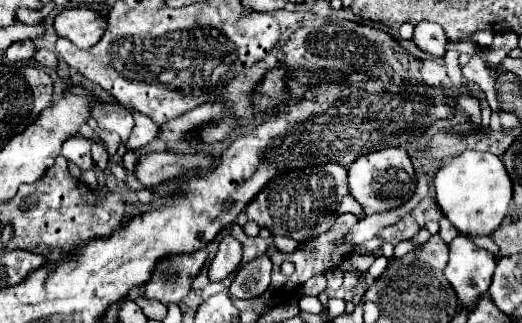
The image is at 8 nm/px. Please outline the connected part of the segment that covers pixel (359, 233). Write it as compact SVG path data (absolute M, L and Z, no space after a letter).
M425 175L419 177L417 193L415 193L415 197L413 197L409 203L405 203L405 205L401 205L401 207L397 207L397 209L393 209L393 211L387 211L387 213L383 213L383 215L371 215L371 217L359 221L357 225L353 225L353 227L345 233L345 241L349 241L349 245L359 245L359 243L363 243L363 241L373 239L379 229L383 229L385 225L391 225L393 221L409 215L423 197L427 197L427 177L425 177Z

